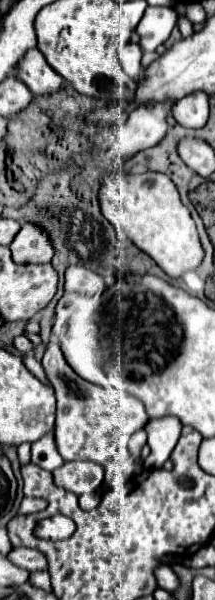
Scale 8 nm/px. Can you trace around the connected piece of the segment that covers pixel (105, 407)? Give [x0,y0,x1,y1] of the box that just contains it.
[43,341,147,491]

